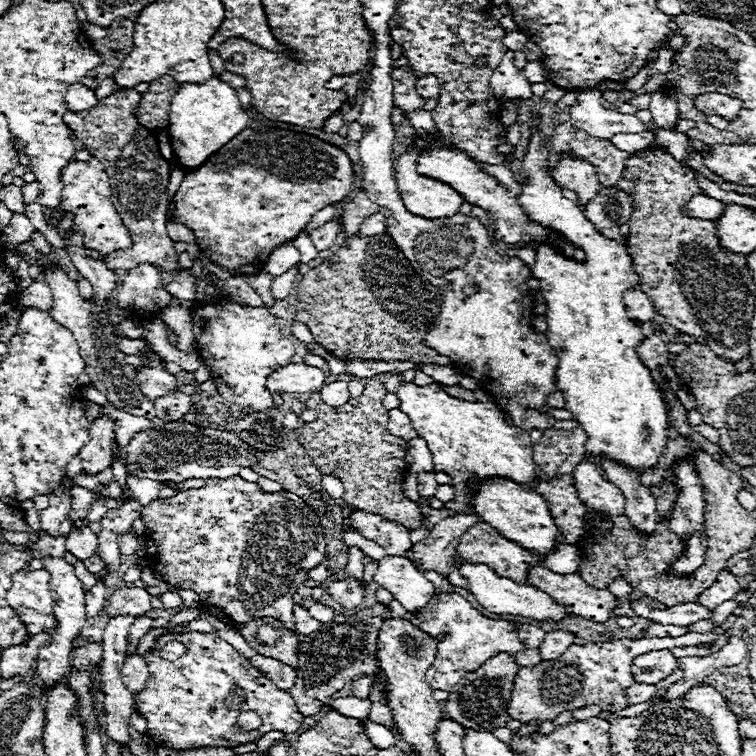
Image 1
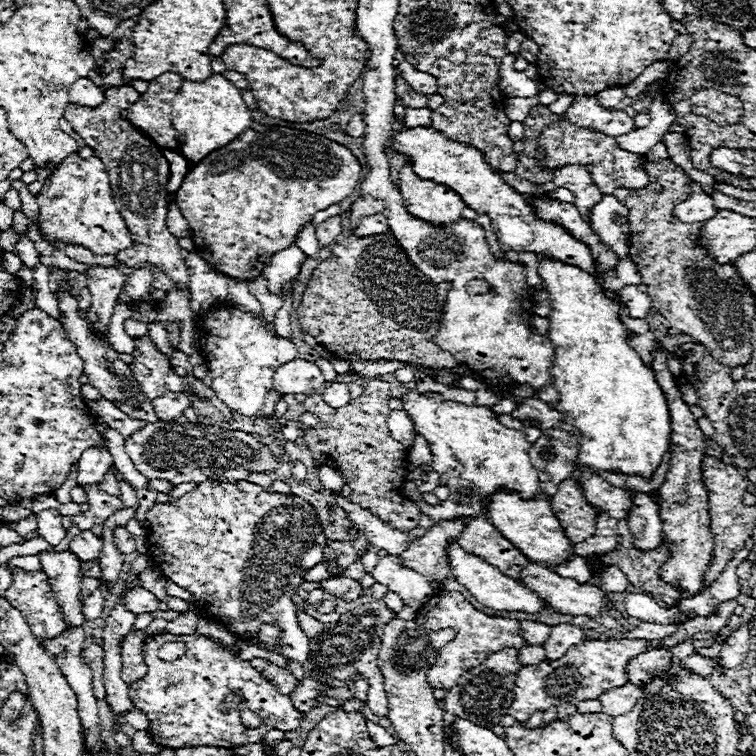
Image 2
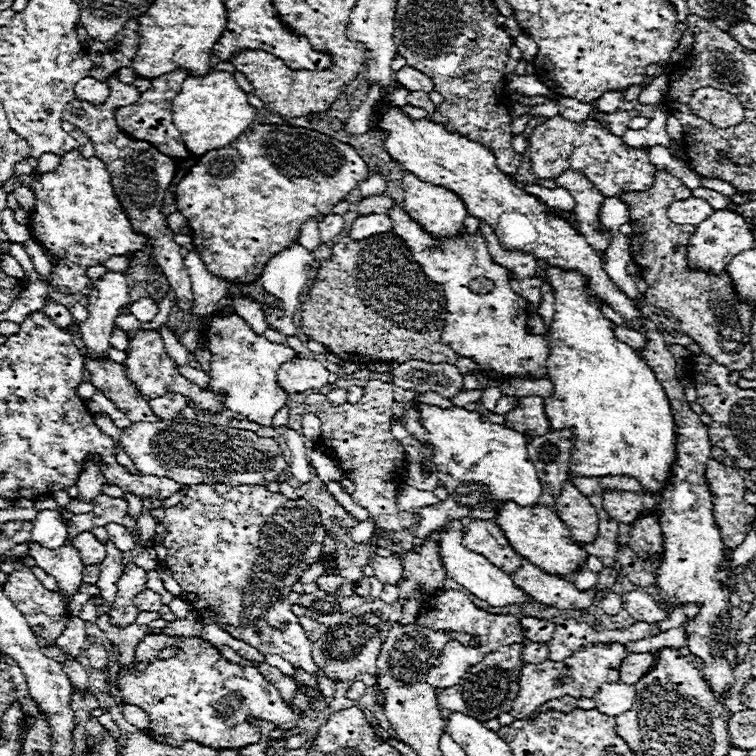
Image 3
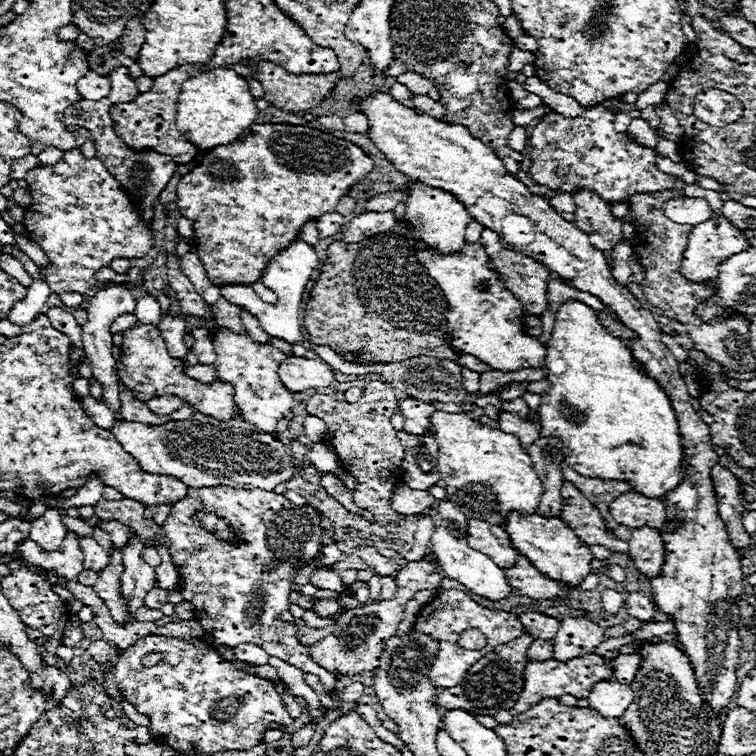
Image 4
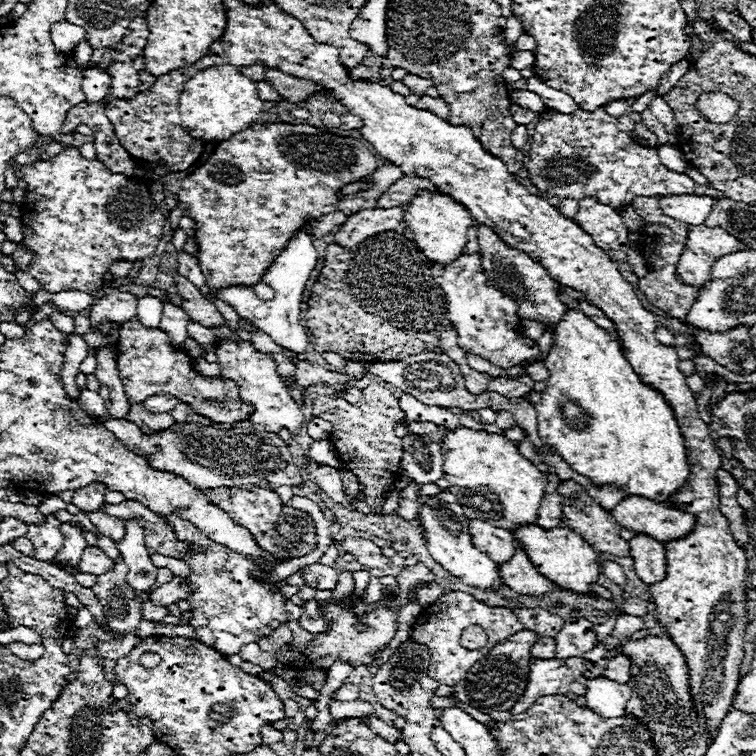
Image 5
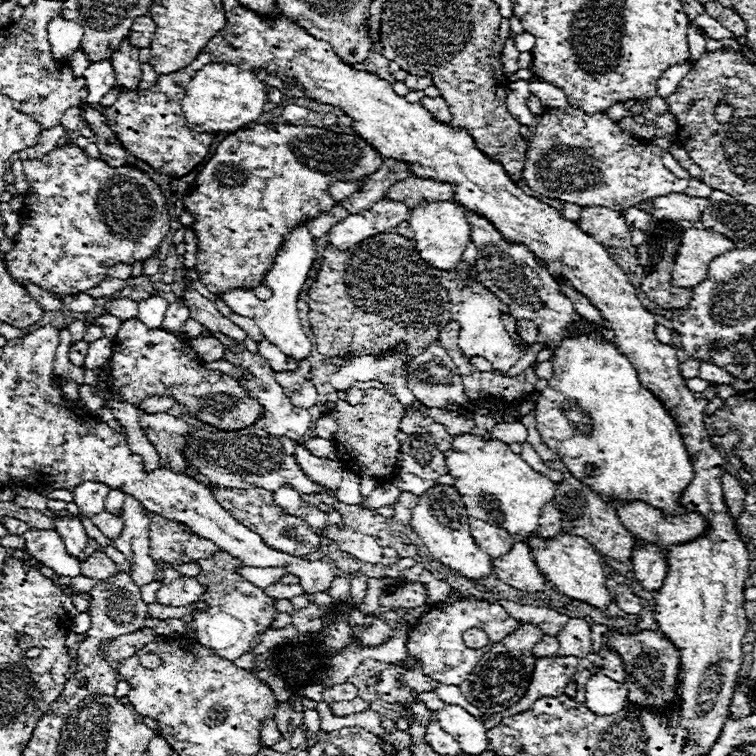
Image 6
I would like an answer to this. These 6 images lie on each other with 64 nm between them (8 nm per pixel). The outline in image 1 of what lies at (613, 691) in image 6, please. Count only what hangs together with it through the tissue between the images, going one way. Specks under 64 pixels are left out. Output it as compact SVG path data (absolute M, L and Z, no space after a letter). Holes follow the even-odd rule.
M632 684L628 688L628 702L640 704L656 696L656 684Z

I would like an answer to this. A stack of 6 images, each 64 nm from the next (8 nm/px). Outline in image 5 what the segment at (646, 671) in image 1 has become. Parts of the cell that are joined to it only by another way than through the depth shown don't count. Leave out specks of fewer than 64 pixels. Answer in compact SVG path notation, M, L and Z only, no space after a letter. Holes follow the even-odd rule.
M624 654L614 656L614 658L608 660L604 676L612 678L612 680L616 680L620 684L626 684L630 680L630 664L632 664L632 660L628 656L624 656Z

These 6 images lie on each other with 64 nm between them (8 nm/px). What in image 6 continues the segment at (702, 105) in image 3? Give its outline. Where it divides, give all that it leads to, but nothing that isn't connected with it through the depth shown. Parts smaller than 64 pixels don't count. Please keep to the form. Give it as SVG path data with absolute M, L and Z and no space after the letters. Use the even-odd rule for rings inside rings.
M718 102L716 108L714 108L714 118L718 122L728 122L732 118L732 114L734 114L734 108L730 104L726 104L726 102Z

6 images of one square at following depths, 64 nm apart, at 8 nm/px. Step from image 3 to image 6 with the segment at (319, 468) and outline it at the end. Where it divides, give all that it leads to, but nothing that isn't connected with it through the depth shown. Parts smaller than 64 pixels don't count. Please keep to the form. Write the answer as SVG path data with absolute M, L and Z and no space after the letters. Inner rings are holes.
M312 436L308 442L306 442L306 448L316 454L316 456L322 456L322 458L332 458L332 460L338 460L338 454L336 454L336 448L330 440L324 440L324 438L316 438Z

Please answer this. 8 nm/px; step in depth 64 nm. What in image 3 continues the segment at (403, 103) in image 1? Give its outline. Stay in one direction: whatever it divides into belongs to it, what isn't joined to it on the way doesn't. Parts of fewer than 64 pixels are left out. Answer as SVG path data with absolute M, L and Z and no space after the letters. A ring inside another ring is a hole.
M408 92L408 104L428 110L428 114L432 114L436 110L436 106L430 102L428 94L424 94L424 92Z

